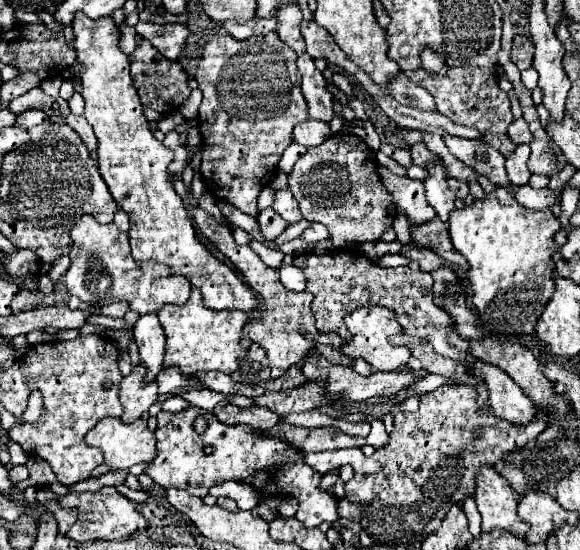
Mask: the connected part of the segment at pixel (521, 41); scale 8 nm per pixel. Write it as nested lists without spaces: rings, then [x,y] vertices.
[[[514,36],[514,46],[512,46],[512,62],[518,64],[518,62],[532,62],[532,56],[534,56],[534,44],[528,36]]]

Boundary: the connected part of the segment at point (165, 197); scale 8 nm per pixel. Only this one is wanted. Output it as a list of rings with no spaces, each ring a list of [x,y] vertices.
[[[76,12],[72,20],[72,30],[74,30],[74,48],[78,52],[78,64],[80,64],[80,80],[82,80],[82,98],[86,102],[86,120],[92,124],[96,138],[98,138],[98,168],[102,178],[106,180],[116,204],[128,212],[130,216],[130,248],[132,248],[132,258],[136,262],[144,260],[156,260],[164,262],[170,266],[172,272],[184,274],[192,286],[196,286],[202,296],[204,296],[204,306],[212,310],[244,310],[252,312],[258,308],[256,296],[250,292],[250,288],[228,268],[224,266],[218,258],[214,258],[196,238],[192,220],[182,204],[182,198],[176,194],[174,184],[170,180],[168,164],[172,162],[174,154],[154,138],[148,120],[144,116],[144,106],[140,102],[140,96],[134,88],[132,76],[130,76],[130,58],[120,50],[120,34],[118,26],[114,24],[112,16],[92,20],[84,12]]]

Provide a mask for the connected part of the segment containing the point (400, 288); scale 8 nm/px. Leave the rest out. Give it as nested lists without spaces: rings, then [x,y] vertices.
[[[338,248],[324,256],[316,256],[316,254],[294,256],[292,264],[306,274],[308,280],[306,290],[314,294],[312,314],[316,318],[316,328],[320,332],[336,332],[344,340],[348,340],[350,332],[344,324],[344,316],[354,312],[356,308],[378,304],[396,312],[402,330],[410,336],[428,340],[438,354],[448,356],[462,364],[474,362],[468,350],[468,342],[462,336],[458,336],[458,332],[452,334],[448,332],[452,318],[432,302],[432,276],[428,272],[412,270],[408,266],[384,268],[372,262],[370,258],[346,248]]]

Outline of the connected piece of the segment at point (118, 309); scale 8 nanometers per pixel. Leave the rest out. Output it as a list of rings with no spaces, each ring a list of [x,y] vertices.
[[[124,300],[114,301],[101,308],[101,313],[112,318],[123,318],[128,311],[128,303]]]

